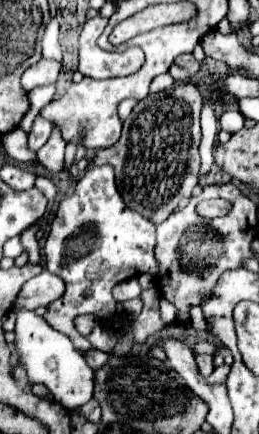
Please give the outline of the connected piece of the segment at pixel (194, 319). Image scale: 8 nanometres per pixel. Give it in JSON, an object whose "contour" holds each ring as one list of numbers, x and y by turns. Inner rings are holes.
{"contour":[[194,306,190,309,190,319,192,328,198,328,198,330,208,330,208,332,210,332,210,326,206,324,206,318,204,318,204,314,200,306]]}

